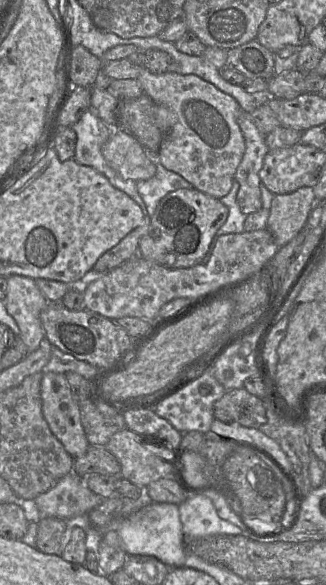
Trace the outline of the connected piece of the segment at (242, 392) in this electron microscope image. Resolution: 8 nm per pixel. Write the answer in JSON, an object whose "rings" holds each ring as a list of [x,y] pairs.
{"rings":[[[246,389],[227,390],[214,403],[214,418],[224,423],[238,423],[248,428],[259,428],[267,423],[266,407],[259,397]]]}

